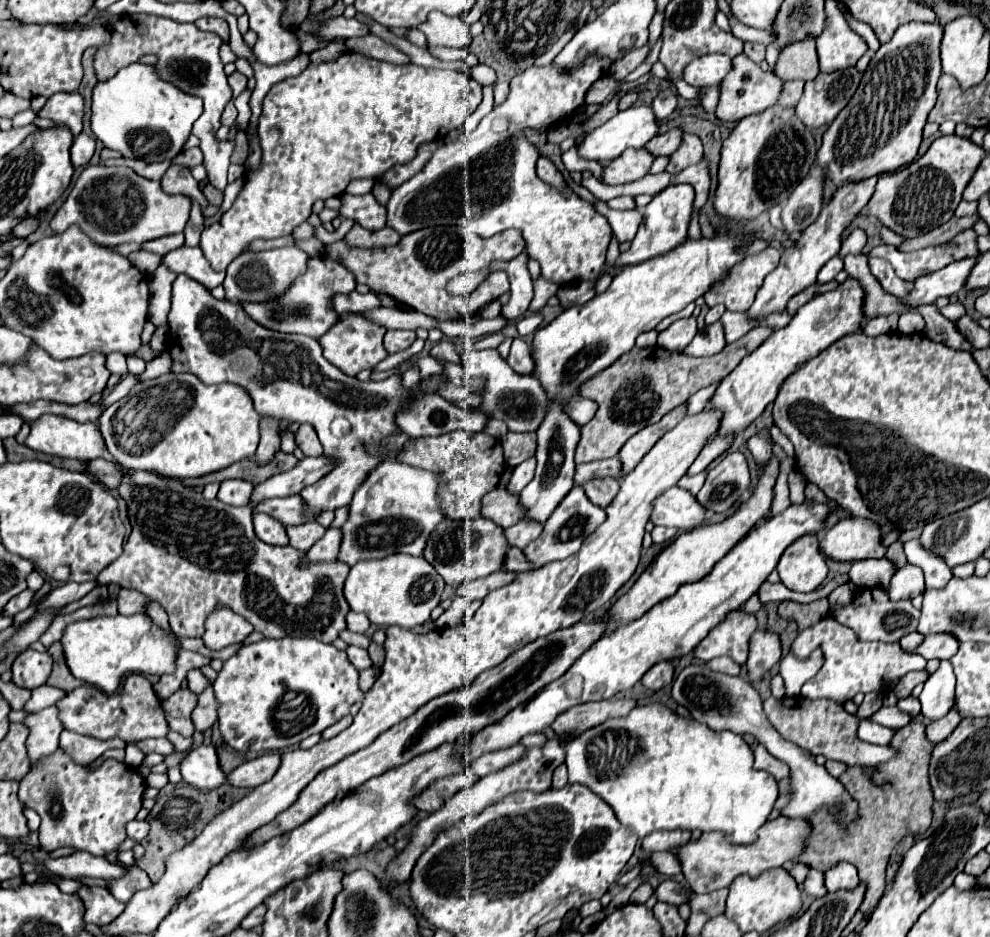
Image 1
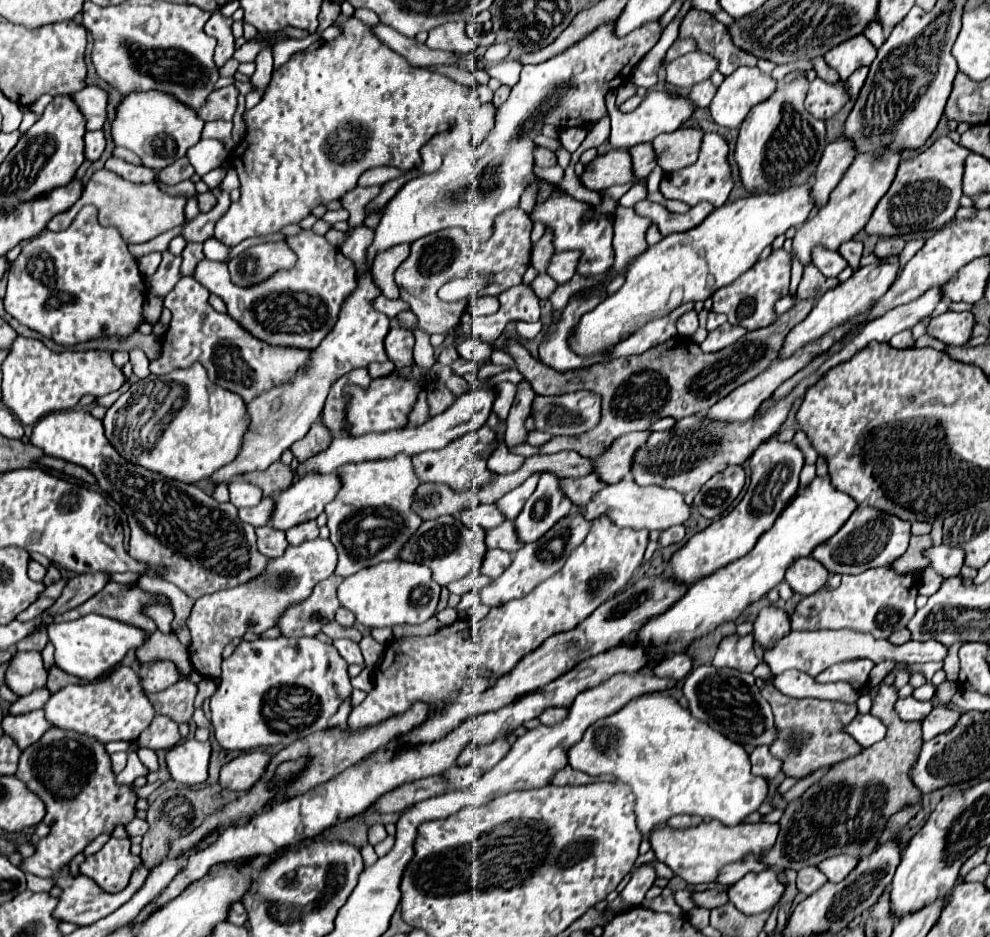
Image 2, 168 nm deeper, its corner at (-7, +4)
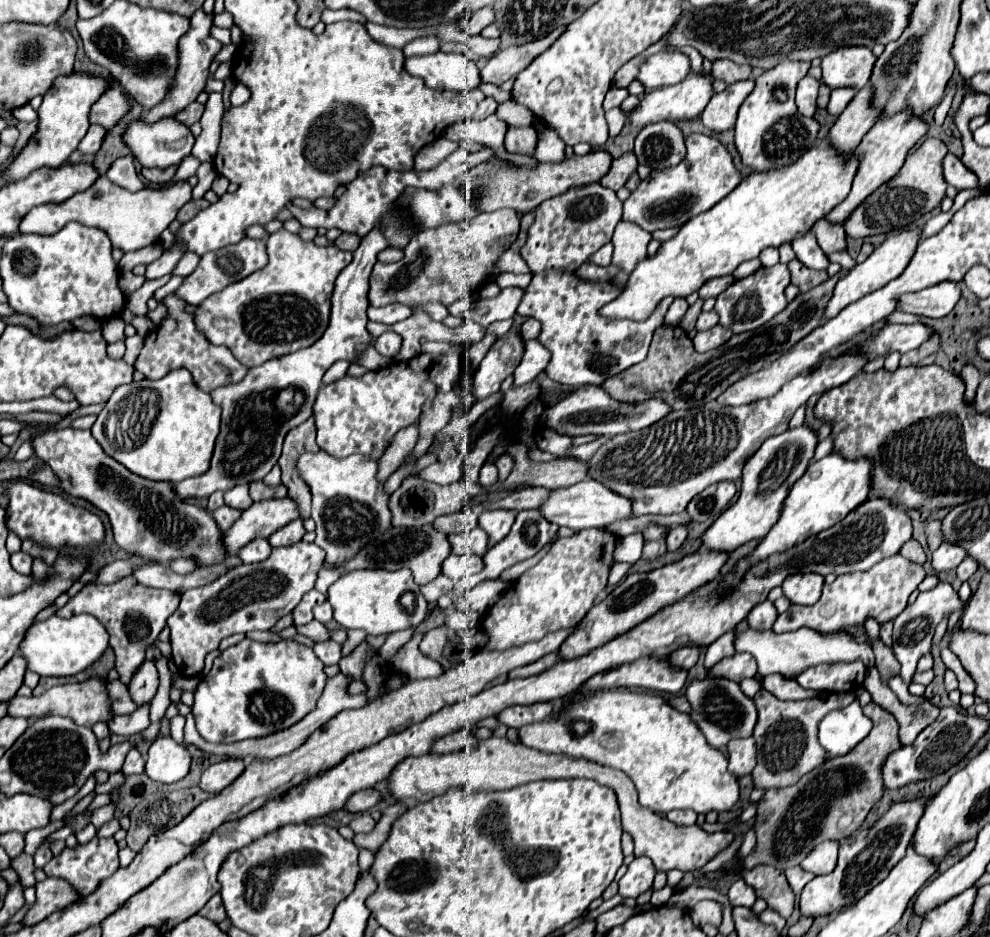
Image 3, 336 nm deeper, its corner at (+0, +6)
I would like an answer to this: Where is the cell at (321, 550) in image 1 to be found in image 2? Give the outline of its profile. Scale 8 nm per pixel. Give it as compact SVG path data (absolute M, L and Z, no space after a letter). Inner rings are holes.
M315 538L299 546L289 546L281 558L269 562L267 570L257 580L199 598L191 610L191 616L187 618L187 628L193 636L189 646L193 668L207 678L219 676L223 662L221 652L233 638L241 638L245 632L261 634L275 626L279 614L291 606L291 602L301 602L307 598L317 582L335 572L335 566L337 550L333 542L329 538Z

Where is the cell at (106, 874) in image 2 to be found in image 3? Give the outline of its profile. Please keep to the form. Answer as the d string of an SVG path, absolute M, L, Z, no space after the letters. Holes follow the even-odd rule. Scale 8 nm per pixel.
M92 838L90 842L78 844L76 848L64 848L60 852L60 856L54 856L50 862L46 862L42 870L46 872L46 876L66 880L80 896L86 896L86 894L94 892L94 888L96 888L96 884L100 884L100 880L112 876L112 872L118 870L116 840L114 838Z

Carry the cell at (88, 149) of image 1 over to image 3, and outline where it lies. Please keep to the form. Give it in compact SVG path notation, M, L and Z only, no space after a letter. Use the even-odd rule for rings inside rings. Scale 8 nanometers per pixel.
M92 124L90 130L86 132L86 136L80 140L78 150L80 150L82 154L96 154L96 152L100 150L102 140L104 140L106 134L108 134L106 128L102 128L102 126L98 126L98 124Z

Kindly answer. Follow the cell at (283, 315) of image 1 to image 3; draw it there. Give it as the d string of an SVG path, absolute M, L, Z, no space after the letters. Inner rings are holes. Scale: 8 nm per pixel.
M278 230L266 240L266 252L270 254L268 264L256 270L248 278L234 282L214 296L208 296L194 312L196 330L206 336L214 346L226 346L238 362L246 368L260 366L270 358L292 354L300 348L312 346L322 338L330 320L330 296L338 274L352 262L352 254L338 250L336 246L316 246L312 242L300 240L288 230Z

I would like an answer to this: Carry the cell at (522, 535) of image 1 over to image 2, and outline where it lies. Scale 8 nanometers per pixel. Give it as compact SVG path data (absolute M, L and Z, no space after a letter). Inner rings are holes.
M505 520L501 526L487 530L487 548L501 548L513 554L515 550L523 548L523 542L519 540L515 526L509 520Z

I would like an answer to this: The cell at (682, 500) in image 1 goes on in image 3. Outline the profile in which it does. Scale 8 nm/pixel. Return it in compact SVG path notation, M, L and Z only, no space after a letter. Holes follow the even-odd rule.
M582 480L568 488L552 490L550 496L540 504L540 514L548 522L556 526L566 526L570 530L586 530L586 528L598 528L616 520L624 520L632 516L632 504L624 500L624 496L614 496L604 488L602 484L596 484L596 480Z

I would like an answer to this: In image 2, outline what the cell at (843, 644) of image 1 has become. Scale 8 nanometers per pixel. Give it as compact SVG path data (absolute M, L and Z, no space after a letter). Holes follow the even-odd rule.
M855 658L855 660L847 660L847 662L839 662L833 664L831 668L823 670L815 680L817 682L849 682L855 690L861 690L867 684L869 672L875 664L869 658Z

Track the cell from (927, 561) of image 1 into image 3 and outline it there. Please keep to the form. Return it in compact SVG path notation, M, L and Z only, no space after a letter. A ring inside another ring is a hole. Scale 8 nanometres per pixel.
M944 542L936 552L932 552L932 566L934 570L954 570L964 558L966 558L964 548Z

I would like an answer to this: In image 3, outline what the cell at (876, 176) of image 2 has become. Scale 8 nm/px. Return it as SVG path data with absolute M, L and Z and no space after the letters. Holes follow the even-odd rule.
M906 108L904 112L898 112L896 116L890 116L890 118L882 118L880 122L874 124L874 128L862 138L860 146L858 146L858 154L862 156L860 160L860 168L858 168L858 174L854 178L854 184L852 184L852 190L850 194L826 216L830 218L832 222L844 222L848 218L850 212L854 212L854 208L866 198L870 196L880 184L888 182L890 178L894 178L898 174L898 170L902 168L910 148L916 146L916 142L928 132L928 124L922 120L922 116L914 114L912 108Z

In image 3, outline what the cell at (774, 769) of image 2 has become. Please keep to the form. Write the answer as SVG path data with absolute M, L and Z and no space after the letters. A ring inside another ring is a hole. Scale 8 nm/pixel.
M752 736L732 740L732 744L726 744L726 748L728 748L728 772L732 772L736 778L750 774L752 768L756 766L756 748Z

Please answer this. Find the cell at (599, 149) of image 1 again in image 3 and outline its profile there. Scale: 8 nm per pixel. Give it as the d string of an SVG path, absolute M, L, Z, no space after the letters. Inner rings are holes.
M690 70L690 74L674 86L664 86L658 90L652 90L644 96L644 100L640 102L640 106L628 116L628 122L632 126L648 126L648 124L656 124L662 120L670 120L670 122L678 122L678 120L692 120L698 114L702 114L702 110L706 108L706 104L710 102L714 94L712 88L712 78L704 76L702 72L694 72Z

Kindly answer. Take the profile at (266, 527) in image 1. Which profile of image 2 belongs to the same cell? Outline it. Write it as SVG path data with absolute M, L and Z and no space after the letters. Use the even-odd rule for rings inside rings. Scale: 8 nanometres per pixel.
M267 524L267 526L257 528L257 546L259 546L259 552L263 552L271 558L279 558L287 550L289 542L287 542L283 530L277 530Z

